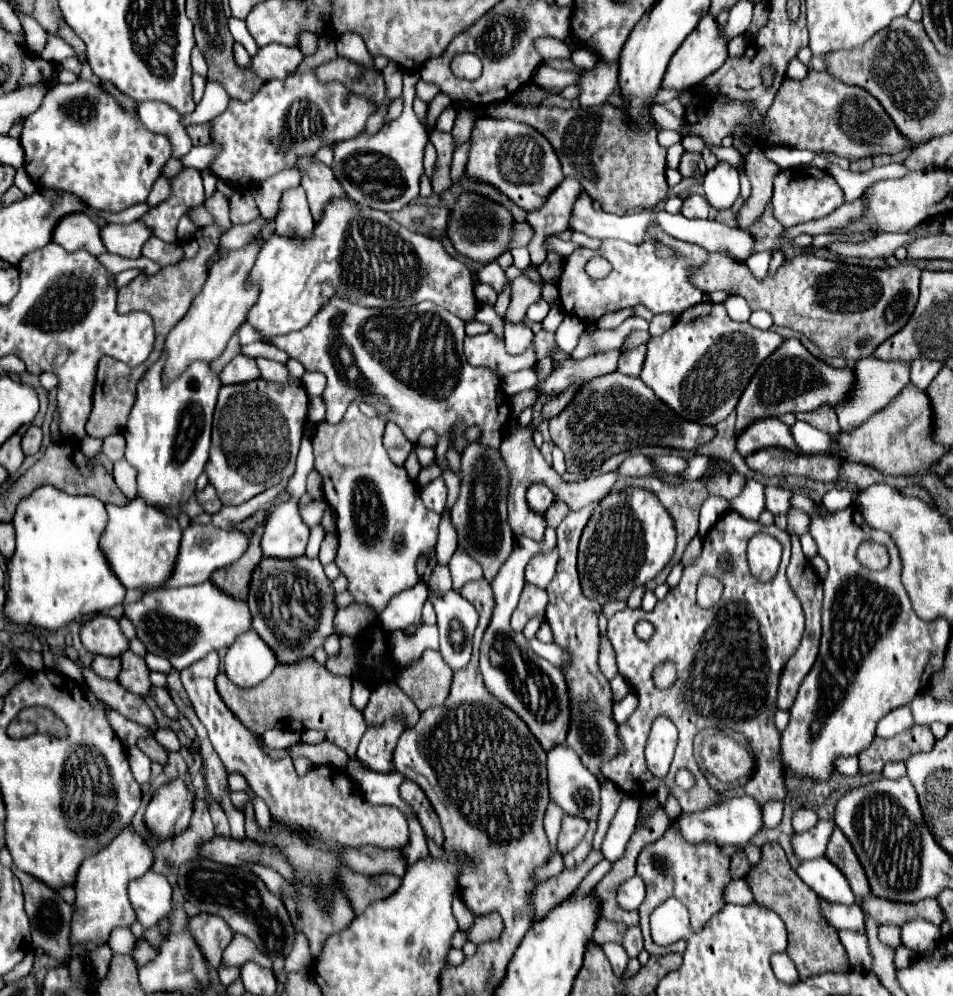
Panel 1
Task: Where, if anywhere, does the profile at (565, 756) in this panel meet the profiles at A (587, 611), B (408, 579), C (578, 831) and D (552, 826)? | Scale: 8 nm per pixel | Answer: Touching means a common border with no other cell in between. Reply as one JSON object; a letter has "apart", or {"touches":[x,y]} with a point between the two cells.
{"A":{"touches":[581,760]},"B":"apart","C":{"touches":[577,815]},"D":{"touches":[558,807]}}

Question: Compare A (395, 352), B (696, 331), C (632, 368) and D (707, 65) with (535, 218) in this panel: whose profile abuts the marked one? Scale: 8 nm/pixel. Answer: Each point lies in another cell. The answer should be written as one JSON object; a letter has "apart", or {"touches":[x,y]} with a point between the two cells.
{"A":"apart","B":"apart","C":"apart","D":"apart"}

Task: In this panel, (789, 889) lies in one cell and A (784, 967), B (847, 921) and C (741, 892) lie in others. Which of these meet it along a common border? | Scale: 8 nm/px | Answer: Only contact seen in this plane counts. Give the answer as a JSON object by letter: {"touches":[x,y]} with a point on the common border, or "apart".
{"A":{"touches":[794,965]},"B":{"touches":[825,916]},"C":{"touches":[750,888]}}

